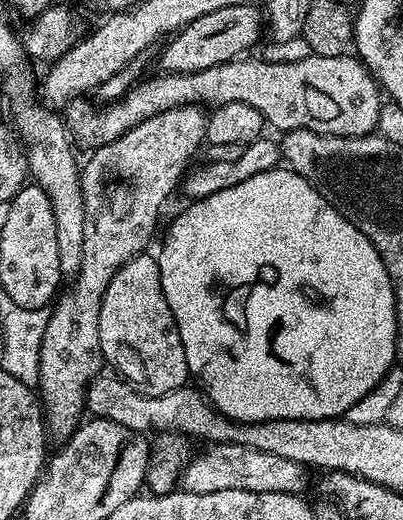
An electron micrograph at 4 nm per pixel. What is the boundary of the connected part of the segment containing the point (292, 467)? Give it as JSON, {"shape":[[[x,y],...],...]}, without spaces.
{"shape":[[[221,442],[206,447],[203,455],[192,457],[183,473],[182,489],[191,494],[209,492],[285,492],[304,493],[307,486],[308,467],[297,460],[285,460],[285,456],[272,456],[252,446],[242,446],[232,442]]]}

